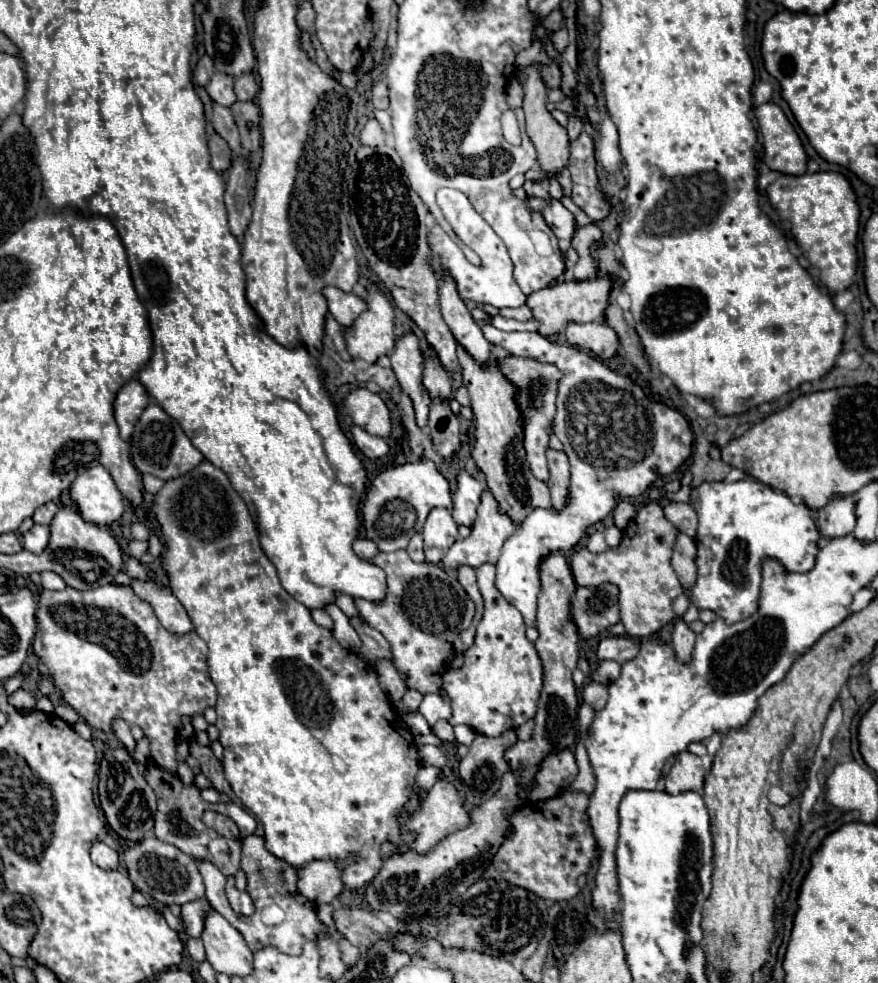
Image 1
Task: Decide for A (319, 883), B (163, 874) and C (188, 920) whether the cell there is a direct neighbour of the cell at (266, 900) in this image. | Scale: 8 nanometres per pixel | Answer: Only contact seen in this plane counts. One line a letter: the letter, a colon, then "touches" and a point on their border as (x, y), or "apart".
A: touches (302, 893)
B: touches (202, 879)
C: touches (209, 901)

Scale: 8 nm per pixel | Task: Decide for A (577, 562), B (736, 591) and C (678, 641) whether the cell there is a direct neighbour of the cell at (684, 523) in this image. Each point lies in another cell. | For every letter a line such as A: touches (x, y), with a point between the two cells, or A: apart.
A: touches (668, 519)
B: touches (697, 518)
C: apart

